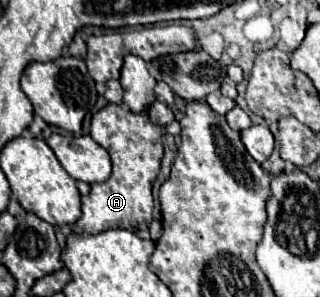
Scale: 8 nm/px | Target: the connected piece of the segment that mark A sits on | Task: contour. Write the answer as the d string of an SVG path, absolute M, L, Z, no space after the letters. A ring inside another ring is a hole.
M107 104L91 118L91 138L109 152L113 170L105 182L91 184L91 192L81 198L83 216L75 222L85 234L99 234L109 228L123 228L129 232L147 230L153 216L153 182L161 168L163 144L161 126L149 120L149 108L141 114L131 112L123 104Z

